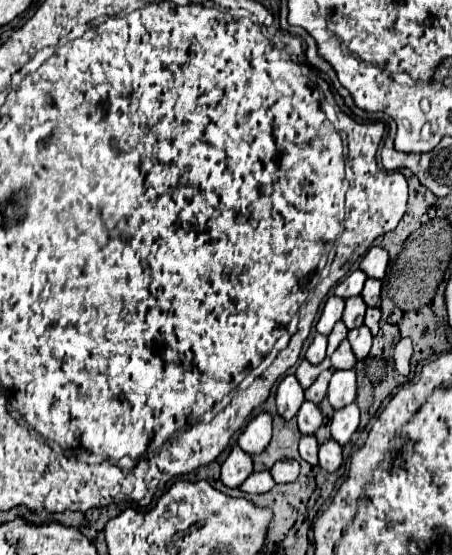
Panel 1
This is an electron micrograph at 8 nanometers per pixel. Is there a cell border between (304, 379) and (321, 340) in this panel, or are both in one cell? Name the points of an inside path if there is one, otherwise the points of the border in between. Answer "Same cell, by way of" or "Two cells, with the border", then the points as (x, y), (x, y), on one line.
Two cells, with the border (306, 358), (311, 363), (318, 365), (326, 359), (326, 356)

